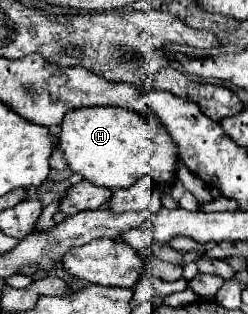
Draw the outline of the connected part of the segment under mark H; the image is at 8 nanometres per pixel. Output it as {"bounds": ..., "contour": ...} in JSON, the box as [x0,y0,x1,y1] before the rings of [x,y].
{"bounds":[58,109,178,189],"contour":[[[78,109],[64,117],[58,147],[70,169],[98,187],[126,189],[140,177],[150,177],[158,187],[176,183],[178,149],[156,117],[144,117],[128,109]]]}

